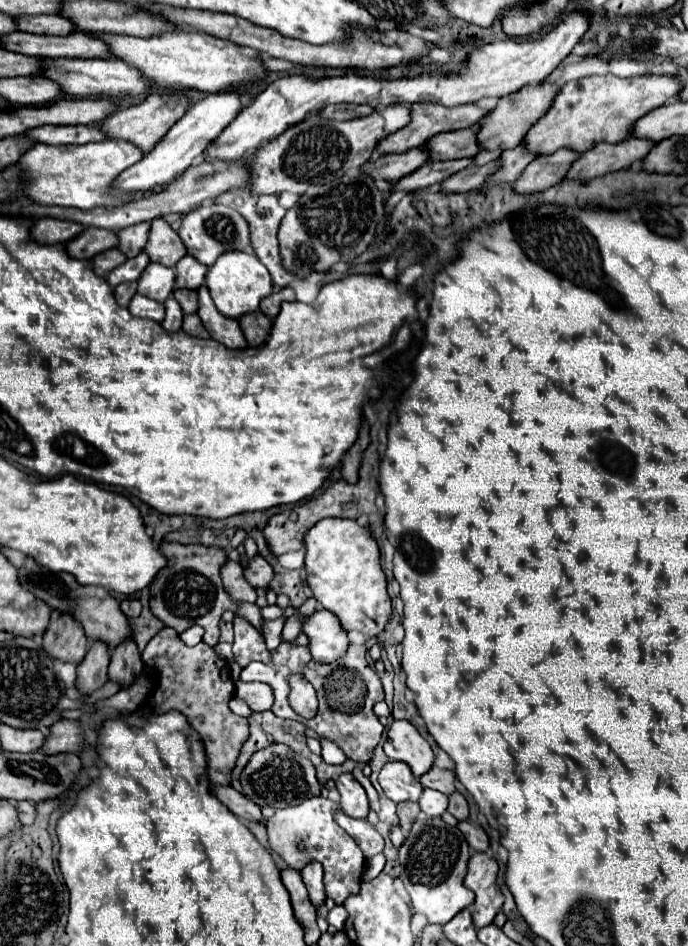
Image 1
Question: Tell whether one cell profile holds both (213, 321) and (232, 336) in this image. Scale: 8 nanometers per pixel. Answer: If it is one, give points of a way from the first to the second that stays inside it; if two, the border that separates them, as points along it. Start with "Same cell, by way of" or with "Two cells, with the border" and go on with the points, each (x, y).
Same cell, by way of (221, 333)

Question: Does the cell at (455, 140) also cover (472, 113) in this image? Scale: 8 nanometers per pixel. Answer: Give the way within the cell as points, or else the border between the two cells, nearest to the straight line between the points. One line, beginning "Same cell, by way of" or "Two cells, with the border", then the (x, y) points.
Two cells, with the border (425, 146), (438, 133), (459, 131), (460, 129), (467, 129), (468, 127), (480, 124)

